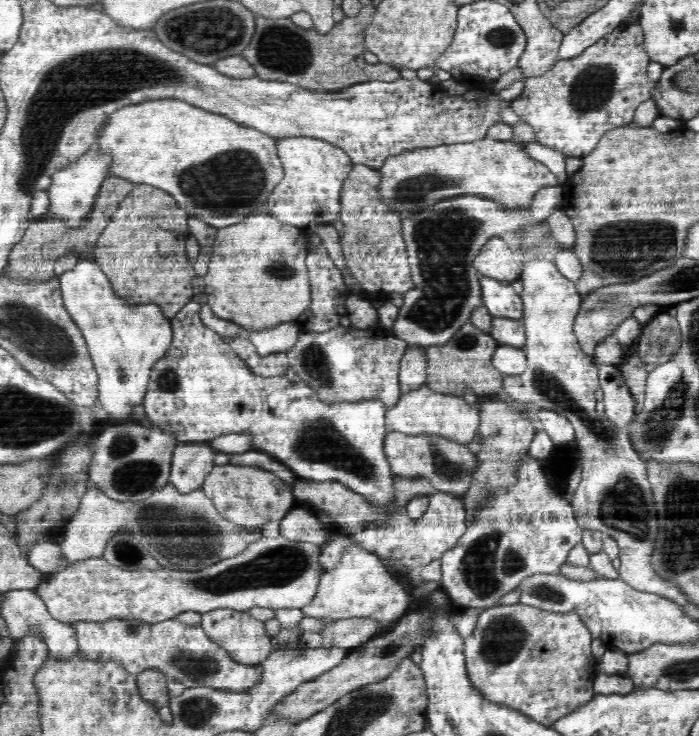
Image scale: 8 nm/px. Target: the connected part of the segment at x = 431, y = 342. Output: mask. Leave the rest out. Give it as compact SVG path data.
M562 184L540 188L522 212L510 212L489 198L463 195L442 199L405 218L402 236L415 286L399 304L398 316L390 329L393 334L409 345L432 347L448 342L462 325L470 323L473 311L483 305L481 275L473 265L479 250L492 236L548 218L556 206L561 206L565 190Z

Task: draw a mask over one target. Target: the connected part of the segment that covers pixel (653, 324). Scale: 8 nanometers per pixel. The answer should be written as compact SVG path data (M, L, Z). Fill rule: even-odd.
M664 308L650 322L644 324L636 353L646 365L660 365L674 357L680 344L678 321L668 315Z

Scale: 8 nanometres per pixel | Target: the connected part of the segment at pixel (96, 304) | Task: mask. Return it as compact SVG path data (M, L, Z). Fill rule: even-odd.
M82 260L59 278L63 305L82 331L98 373L100 404L108 420L129 419L133 415L132 408L143 404L154 363L166 356L172 344L171 320L154 303L130 305L126 299L118 297L96 261Z

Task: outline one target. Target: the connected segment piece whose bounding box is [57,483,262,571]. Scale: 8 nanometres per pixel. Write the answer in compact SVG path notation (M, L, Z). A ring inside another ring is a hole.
M169 483L154 492L155 494L146 501L128 503L108 498L100 488L89 487L80 502L78 514L72 518L72 522L68 524L68 528L57 541L64 560L68 563L76 563L88 558L102 558L109 538L122 530L130 530L130 533L134 534L134 537L141 542L161 567L199 571L226 558L233 558L241 554L249 545L253 544L252 542L256 542L258 538L262 537L258 527L252 529L240 527L230 520L224 519L217 512L212 500L204 495L202 489L183 494Z

